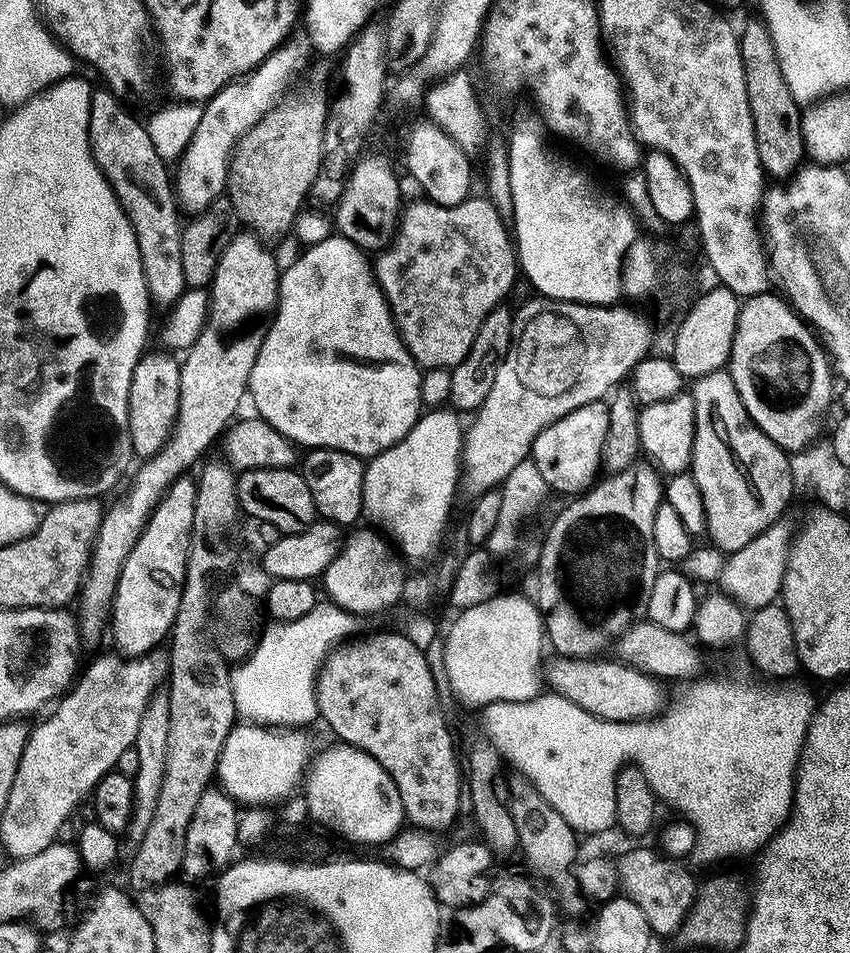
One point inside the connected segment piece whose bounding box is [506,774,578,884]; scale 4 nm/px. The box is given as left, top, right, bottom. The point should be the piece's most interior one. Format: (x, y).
(549, 842)

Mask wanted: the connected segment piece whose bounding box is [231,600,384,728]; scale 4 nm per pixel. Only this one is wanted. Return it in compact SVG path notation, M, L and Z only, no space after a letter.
M329 600L317 601L313 610L294 622L281 623L273 621L263 629L255 650L245 661L241 661L231 673L231 686L234 690L234 702L237 715L247 723L271 728L302 728L319 717L318 679L320 667L328 653L345 641L350 632L355 635L377 631L383 615L372 613L369 616L358 616L348 613L344 608Z

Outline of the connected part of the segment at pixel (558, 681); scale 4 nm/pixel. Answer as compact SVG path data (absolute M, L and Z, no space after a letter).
M553 655L553 660L549 659L543 665L542 676L553 693L570 702L574 706L582 706L590 714L594 714L603 720L613 720L614 722L626 722L627 720L651 720L653 716L659 716L666 707L664 700L665 685L655 676L647 676L639 668L631 668L629 664L621 662L619 659L604 660L608 658L585 658L582 656L562 656Z

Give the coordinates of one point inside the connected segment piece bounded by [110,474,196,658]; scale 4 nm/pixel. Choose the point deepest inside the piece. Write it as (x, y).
(150, 586)

